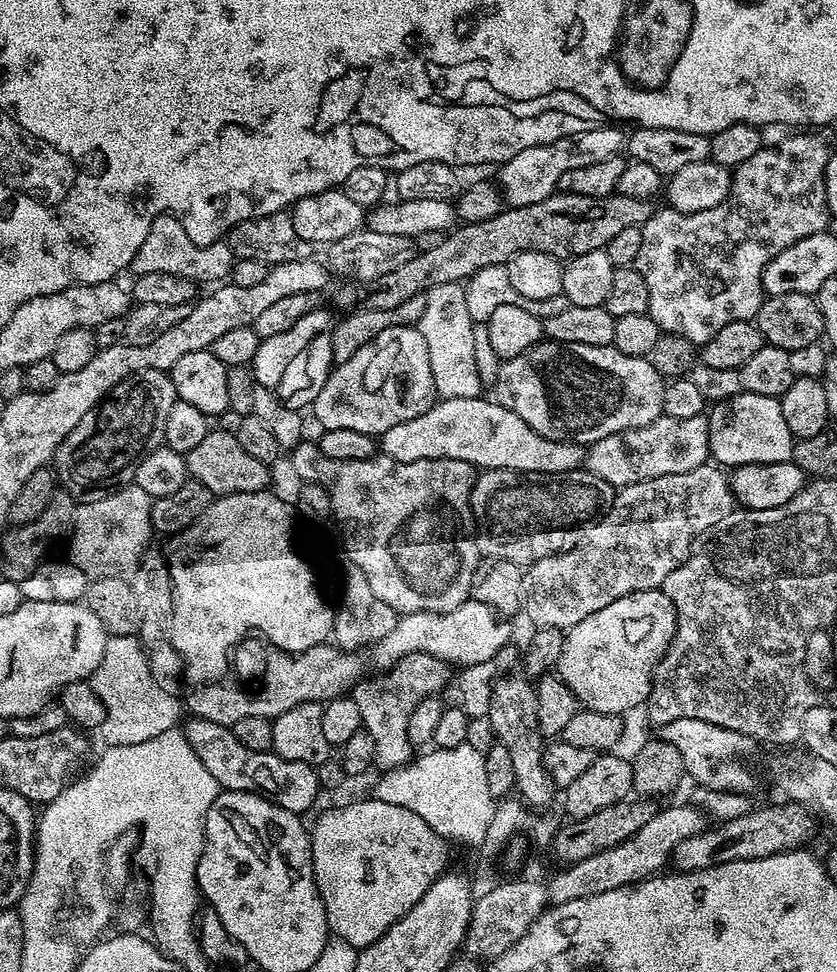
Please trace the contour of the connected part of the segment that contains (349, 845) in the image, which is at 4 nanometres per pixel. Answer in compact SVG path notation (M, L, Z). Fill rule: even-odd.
M375 798L369 800L356 800L353 804L344 804L333 807L331 811L321 813L310 832L312 841L312 873L316 875L316 888L320 891L320 897L324 903L326 910L326 918L328 919L329 933L337 940L344 940L353 948L359 950L370 946L378 938L382 938L386 934L386 930L390 930L390 926L406 915L410 909L416 905L418 898L422 898L422 894L426 894L426 890L430 890L430 886L438 877L444 875L448 864L448 848L449 841L443 836L436 833L433 828L426 822L422 822L422 818L418 818L418 814L414 814L410 810L406 810L402 806L394 806L390 802L382 802Z

